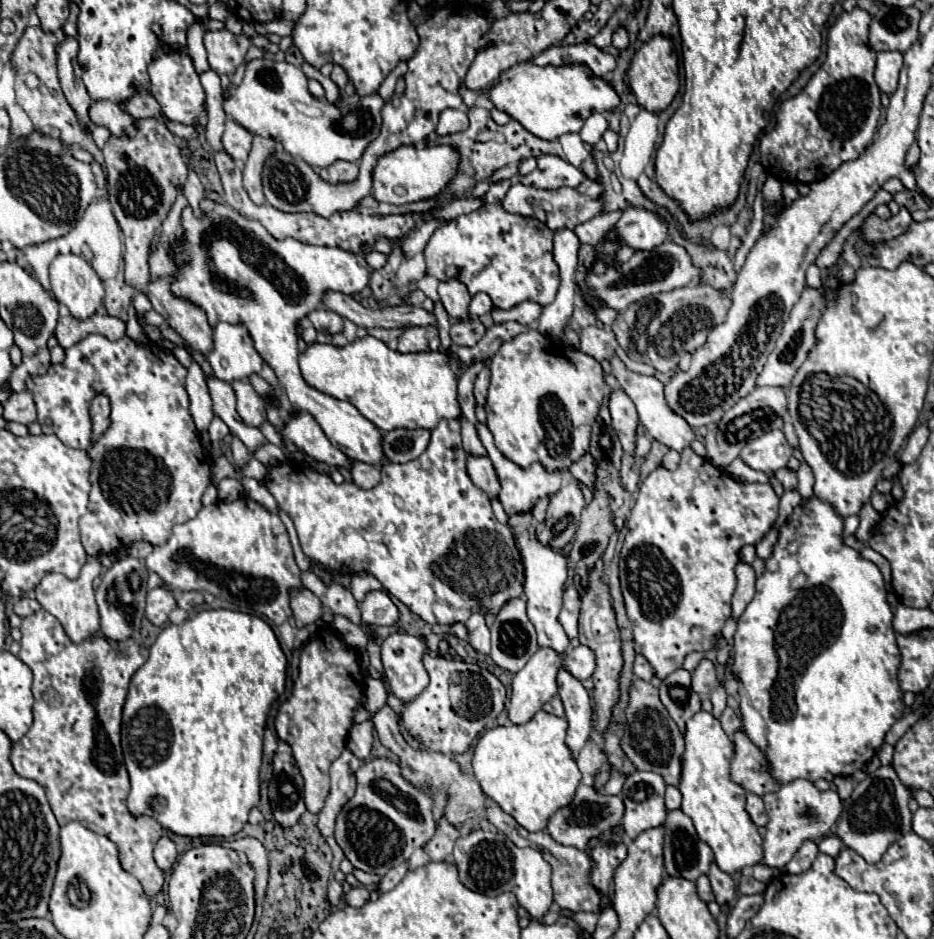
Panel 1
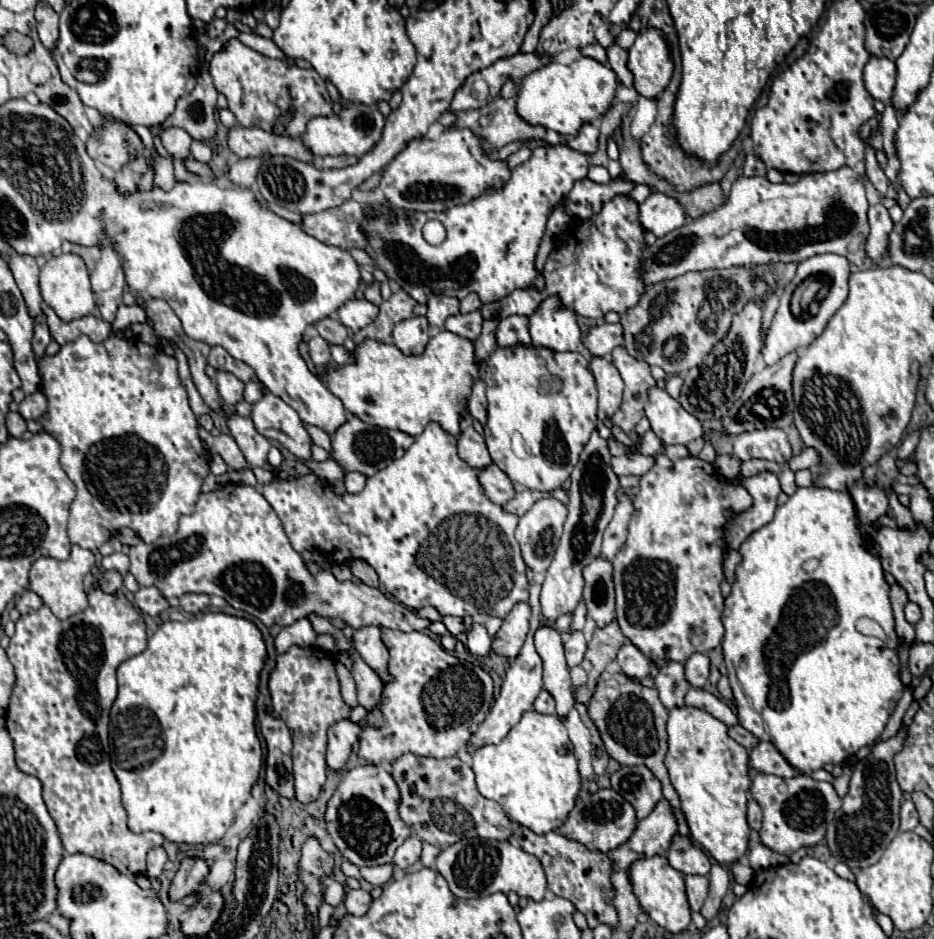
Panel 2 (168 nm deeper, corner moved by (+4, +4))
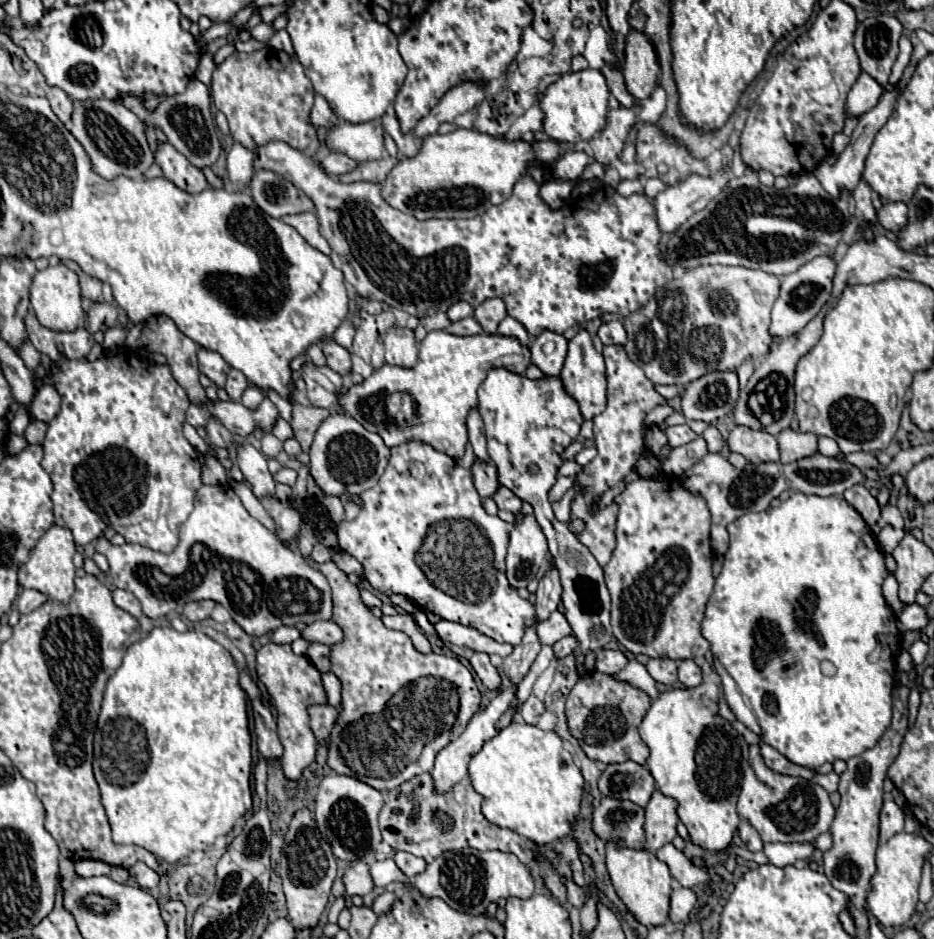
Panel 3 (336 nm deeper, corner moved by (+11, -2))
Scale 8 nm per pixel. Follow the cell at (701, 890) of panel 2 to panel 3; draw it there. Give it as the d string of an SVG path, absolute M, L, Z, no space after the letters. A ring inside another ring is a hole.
M674 881L672 885L672 897L670 897L670 921L682 923L688 919L688 915L694 911L698 903L698 895L694 889L686 889Z

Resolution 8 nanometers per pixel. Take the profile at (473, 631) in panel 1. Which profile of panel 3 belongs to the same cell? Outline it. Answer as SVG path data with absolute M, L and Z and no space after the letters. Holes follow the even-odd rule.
M474 653L470 657L470 665L474 667L476 675L482 679L482 683L488 689L498 689L500 687L500 675L498 675L496 667L490 663L488 653Z

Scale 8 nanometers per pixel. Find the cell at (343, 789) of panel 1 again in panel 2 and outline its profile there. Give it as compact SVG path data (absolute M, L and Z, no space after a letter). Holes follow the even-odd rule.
M349 719L337 721L327 731L327 765L337 771L341 769L351 753L351 747L358 742L358 737L363 731L362 727L355 725Z

